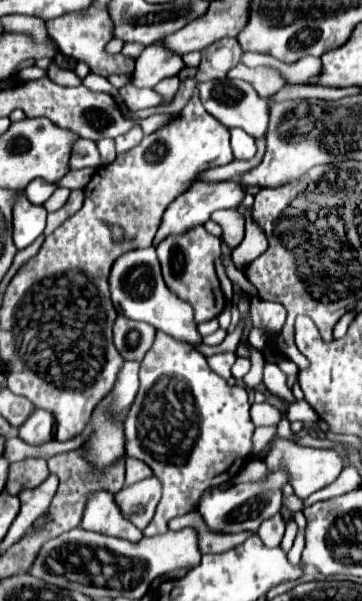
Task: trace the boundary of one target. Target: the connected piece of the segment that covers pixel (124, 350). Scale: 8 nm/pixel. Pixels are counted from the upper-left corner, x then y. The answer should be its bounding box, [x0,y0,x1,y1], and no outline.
[113,316,155,360]

